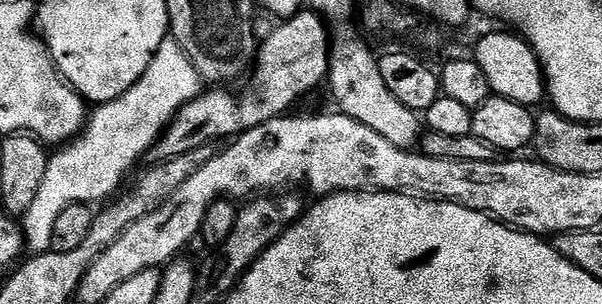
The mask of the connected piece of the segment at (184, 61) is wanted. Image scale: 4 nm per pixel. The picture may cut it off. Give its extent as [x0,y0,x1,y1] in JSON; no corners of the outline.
[23,36,202,254]

